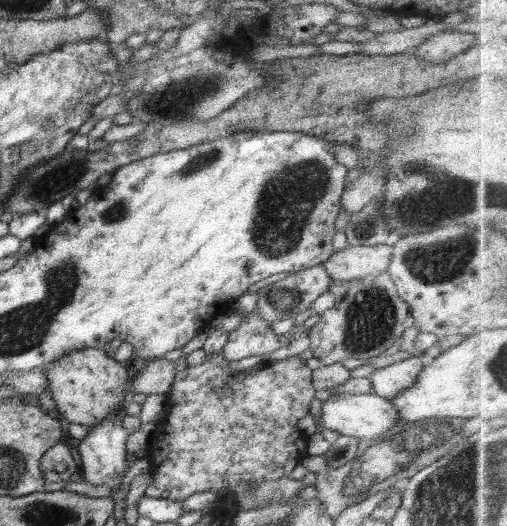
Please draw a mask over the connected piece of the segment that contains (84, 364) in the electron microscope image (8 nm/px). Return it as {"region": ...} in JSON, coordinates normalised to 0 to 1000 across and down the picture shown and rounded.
{"region":[[[168,662],[97,688],[87,711],[95,743],[112,766],[110,778],[124,791],[124,802],[179,814],[217,791],[235,791],[237,783],[245,783],[245,741],[252,734],[254,702],[254,694],[241,694],[199,663]]]}

